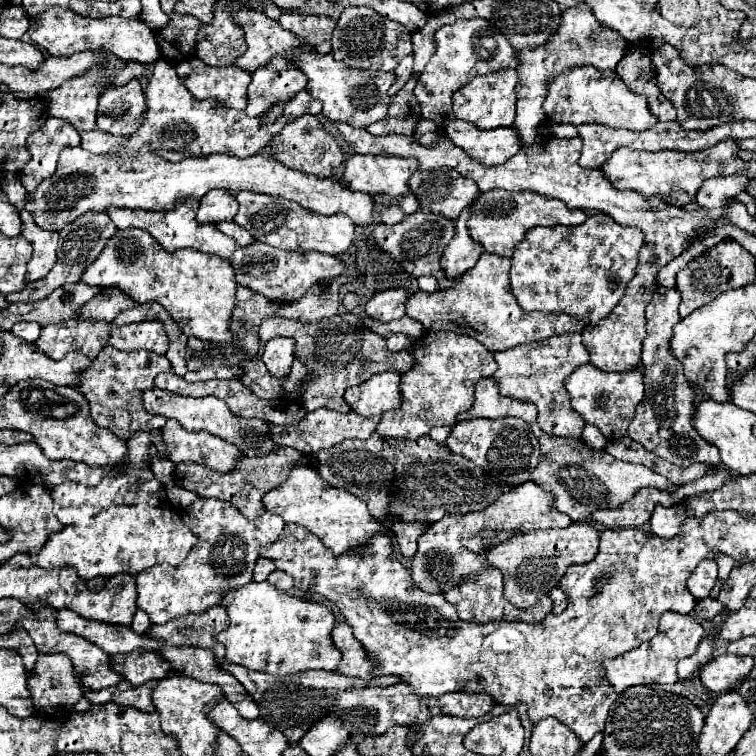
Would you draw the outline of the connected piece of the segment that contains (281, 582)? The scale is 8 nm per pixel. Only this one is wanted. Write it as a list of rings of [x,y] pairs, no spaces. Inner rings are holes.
[[[275,570],[275,572],[267,578],[267,582],[269,582],[269,584],[273,584],[275,588],[283,590],[283,592],[287,592],[287,590],[291,590],[291,588],[293,588],[293,578],[289,578],[289,574],[279,572],[279,570]]]

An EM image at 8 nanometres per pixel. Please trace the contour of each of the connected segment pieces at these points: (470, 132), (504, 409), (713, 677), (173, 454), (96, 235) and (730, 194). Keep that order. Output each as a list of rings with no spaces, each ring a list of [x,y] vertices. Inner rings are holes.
[[[453,120],[445,128],[445,134],[453,144],[463,148],[469,156],[485,162],[487,166],[507,162],[521,148],[513,128],[479,130],[465,120]]]
[[[483,378],[475,386],[473,406],[467,412],[459,414],[457,422],[465,418],[469,420],[469,418],[505,418],[505,416],[517,416],[531,424],[537,420],[537,408],[529,402],[513,402],[511,398],[501,398],[493,378]]]
[[[723,654],[699,670],[699,680],[713,692],[725,692],[737,680],[745,680],[753,668],[753,658]]]
[[[167,420],[161,428],[165,454],[173,464],[195,462],[215,472],[227,474],[237,468],[237,460],[243,456],[233,444],[207,432],[187,432],[177,420]]]
[[[85,212],[81,218],[77,218],[77,222],[71,222],[69,226],[65,226],[65,230],[59,232],[59,248],[57,248],[57,262],[53,266],[53,270],[41,280],[41,282],[31,282],[27,284],[21,292],[11,294],[9,302],[37,302],[41,298],[47,298],[57,286],[65,284],[65,282],[77,282],[81,280],[81,274],[85,272],[85,268],[89,264],[93,264],[93,260],[101,254],[105,242],[115,234],[115,224],[111,222],[111,218],[105,212]]]
[[[743,175],[717,176],[705,182],[697,194],[697,204],[709,212],[709,218],[723,216],[725,202],[744,191],[749,179]]]

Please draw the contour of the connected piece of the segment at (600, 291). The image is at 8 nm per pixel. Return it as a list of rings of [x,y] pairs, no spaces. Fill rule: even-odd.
[[[607,214],[589,216],[579,226],[537,226],[527,230],[523,242],[515,248],[511,258],[511,292],[519,306],[527,312],[565,312],[581,318],[585,324],[605,318],[613,306],[623,298],[627,282],[635,276],[639,264],[639,250],[643,246],[643,232],[639,228],[625,228]]]

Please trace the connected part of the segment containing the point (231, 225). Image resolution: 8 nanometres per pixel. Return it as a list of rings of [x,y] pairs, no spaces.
[[[219,222],[219,224],[215,224],[223,234],[227,234],[229,238],[233,238],[235,242],[237,242],[237,246],[239,248],[243,248],[243,246],[247,246],[247,244],[251,244],[251,242],[255,242],[253,240],[253,236],[245,230],[245,228],[241,228],[241,226],[237,226],[235,222]]]

